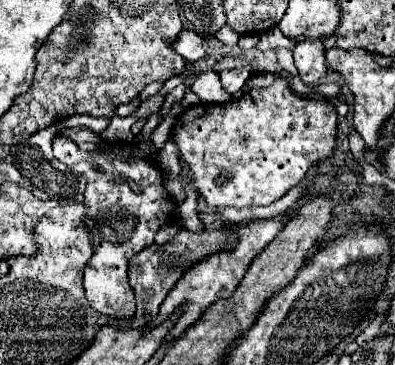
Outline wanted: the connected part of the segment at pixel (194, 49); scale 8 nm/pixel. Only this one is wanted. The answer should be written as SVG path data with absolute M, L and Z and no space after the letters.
M180 30L180 34L172 42L172 48L186 62L196 62L196 60L200 60L200 58L206 56L208 42L204 38L200 38L194 30Z

